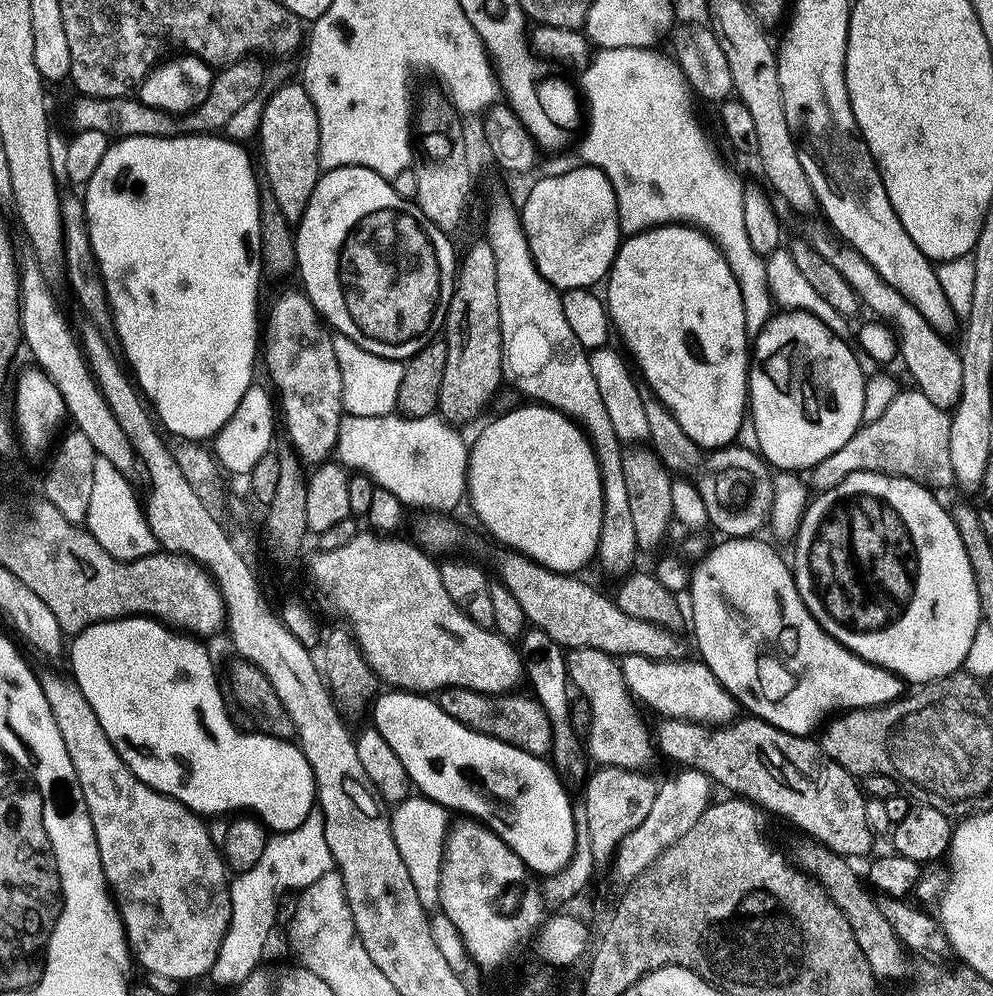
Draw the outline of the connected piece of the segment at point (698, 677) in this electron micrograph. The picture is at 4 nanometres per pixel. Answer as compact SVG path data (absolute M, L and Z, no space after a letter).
M625 656L622 660L624 683L645 709L661 712L669 720L690 720L694 724L727 726L741 715L740 703L714 678L703 662L688 664L683 660L651 660L645 656Z

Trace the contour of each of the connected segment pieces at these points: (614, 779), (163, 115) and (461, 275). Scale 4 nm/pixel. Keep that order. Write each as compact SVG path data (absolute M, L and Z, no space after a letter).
M606 768L591 773L586 784L588 793L584 796L584 812L588 815L586 833L591 837L594 858L598 862L611 861L620 849L620 843L642 822L646 822L654 806L658 780L644 770L631 772L625 768Z
M249 58L223 69L217 75L214 86L210 86L210 94L206 97L206 102L202 102L202 106L198 106L193 112L181 116L146 106L138 98L77 99L76 109L72 112L72 120L76 123L75 131L81 133L98 130L110 138L125 136L130 138L162 138L163 136L179 138L223 133L244 107L250 106L250 102L261 99L260 91L264 88L264 68L258 61L259 59Z
M480 238L480 241L469 250L468 254L463 255L462 263L458 268L458 279L456 282L456 293L452 299L452 305L448 311L448 323L446 325L446 341L449 346L449 358L446 363L446 374L442 383L439 415L453 426L468 424L471 420L476 420L484 412L484 407L496 396L496 390L500 386L500 379L505 379L506 365L504 363L504 339L502 338L502 310L498 306L498 258L494 258L494 246L490 246L487 239Z

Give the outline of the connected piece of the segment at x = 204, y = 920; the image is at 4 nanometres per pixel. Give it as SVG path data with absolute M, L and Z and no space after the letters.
M56 672L43 673L40 676L40 685L46 694L46 702L50 702L50 710L54 714L54 722L58 722L58 730L62 734L62 742L66 742L66 754L70 754L70 762L74 762L74 774L78 774L78 786L82 786L82 794L86 798L86 806L90 810L90 822L94 822L94 830L98 838L98 850L102 858L104 873L108 879L113 897L119 907L120 915L124 917L124 927L130 939L135 955L144 963L148 972L161 976L164 980L200 980L211 977L215 963L218 962L223 940L227 938L228 928L232 924L232 885L230 883L230 869L222 855L221 849L211 840L207 823L196 813L191 812L182 802L156 792L150 786L143 784L138 777L122 762L118 750L106 738L106 730L102 730L102 722L98 722L98 714L94 714L94 706L86 702L86 694L77 686L75 679L67 675L59 676Z

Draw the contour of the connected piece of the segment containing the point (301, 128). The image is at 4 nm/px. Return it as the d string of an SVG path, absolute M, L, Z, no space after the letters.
M303 83L288 84L285 88L278 89L269 100L266 100L264 113L260 119L259 140L260 156L264 159L264 168L262 164L263 179L274 194L274 198L278 200L282 214L286 216L291 225L299 225L300 219L306 214L306 206L310 204L310 198L322 175L318 110L314 106L312 96L304 89Z

